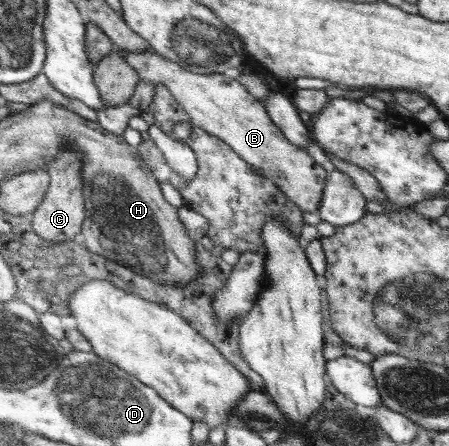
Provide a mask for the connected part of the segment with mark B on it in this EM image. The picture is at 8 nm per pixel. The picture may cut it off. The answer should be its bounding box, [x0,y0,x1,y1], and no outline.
[118,51,329,213]

